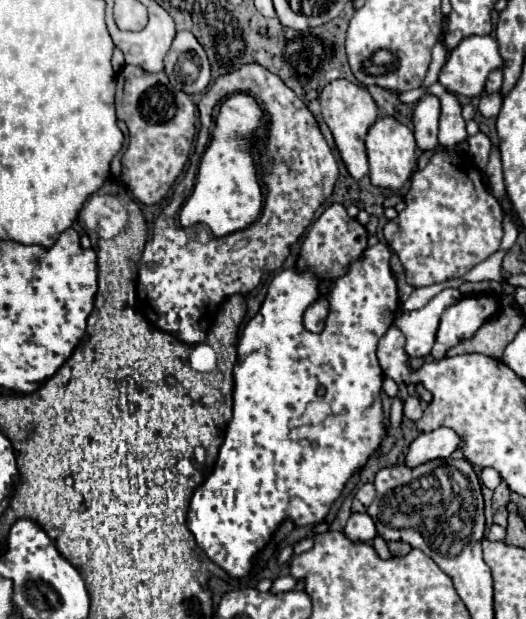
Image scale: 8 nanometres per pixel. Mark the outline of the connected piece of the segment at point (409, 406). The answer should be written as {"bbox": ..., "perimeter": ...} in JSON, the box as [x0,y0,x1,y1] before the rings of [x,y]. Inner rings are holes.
{"bbox":[404,396,422,422],"perimeter":[[[408,396],[406,402],[404,402],[404,416],[412,422],[420,420],[422,418],[422,406],[420,406],[420,400],[416,396]]]}

